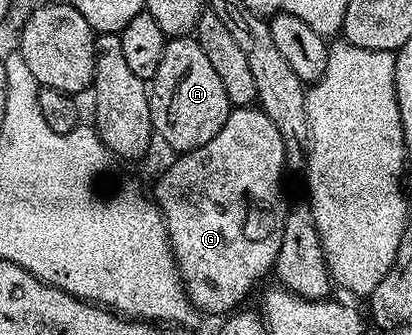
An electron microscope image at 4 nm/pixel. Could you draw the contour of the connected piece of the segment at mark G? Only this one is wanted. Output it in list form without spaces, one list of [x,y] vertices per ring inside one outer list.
[[[260,106],[233,107],[230,110],[227,121],[207,145],[203,145],[194,151],[187,151],[176,156],[177,160],[166,169],[161,175],[161,180],[157,183],[157,195],[155,202],[165,218],[165,228],[169,234],[169,244],[173,250],[173,256],[177,262],[177,271],[181,275],[181,283],[185,286],[185,291],[189,299],[193,302],[194,308],[198,312],[206,311],[209,315],[221,315],[232,312],[240,308],[241,303],[248,295],[249,290],[264,277],[273,271],[273,266],[279,253],[279,241],[283,241],[283,225],[287,214],[287,207],[281,204],[281,174],[286,174],[285,150],[283,149],[283,137],[279,137],[279,129],[275,129],[275,121],[267,117],[267,113],[261,111]]]

